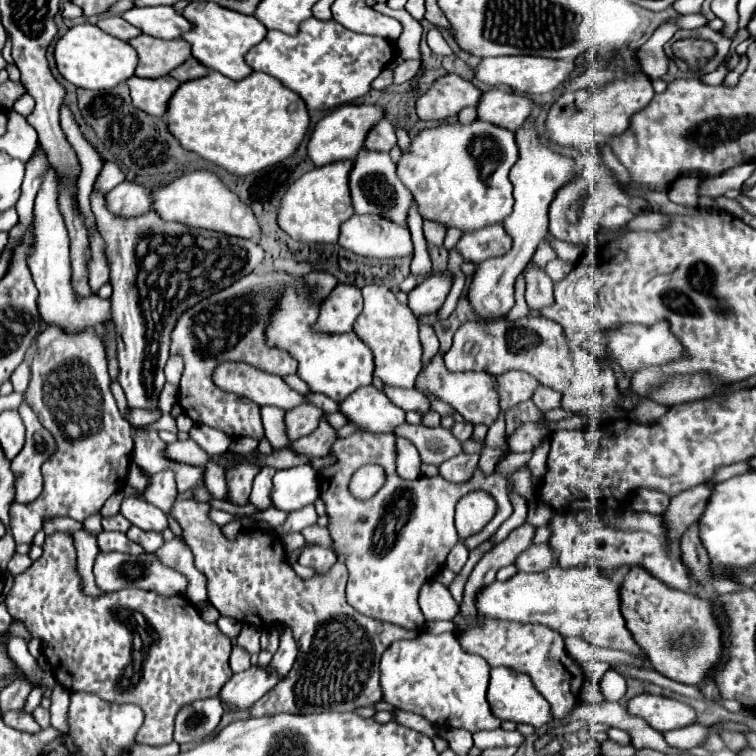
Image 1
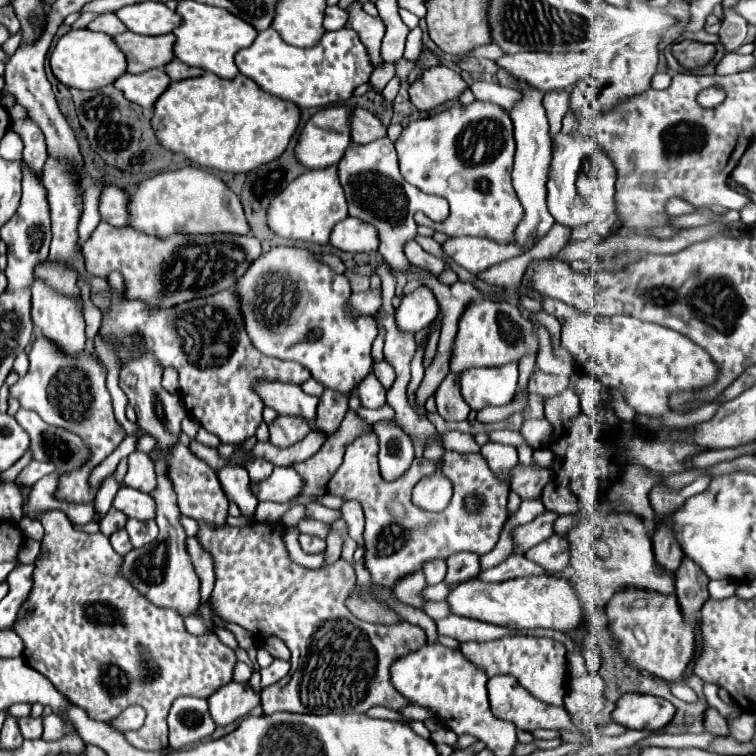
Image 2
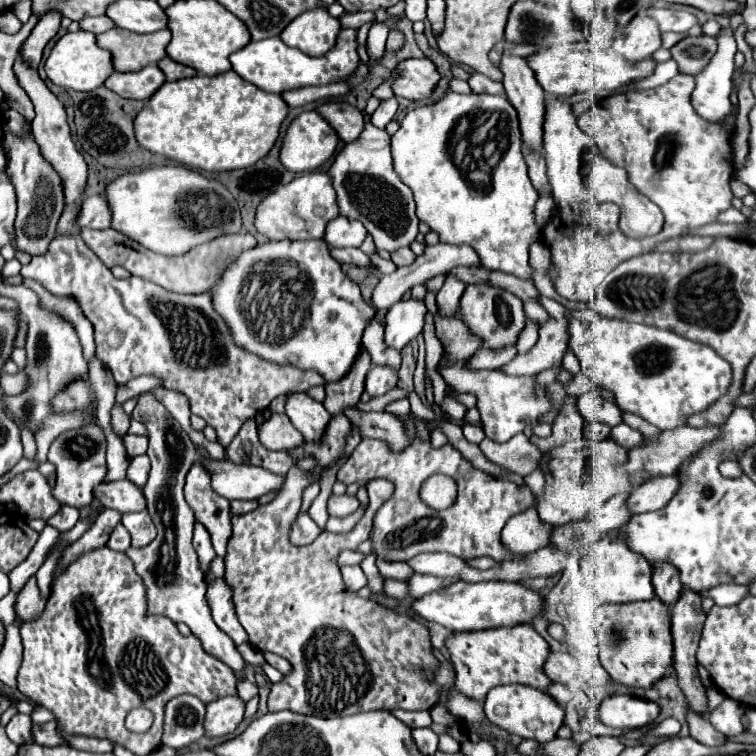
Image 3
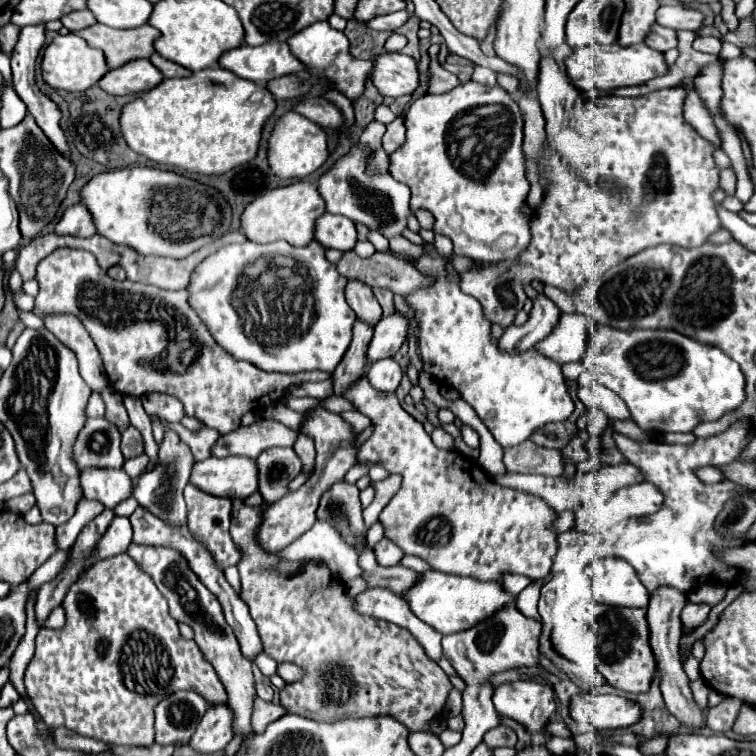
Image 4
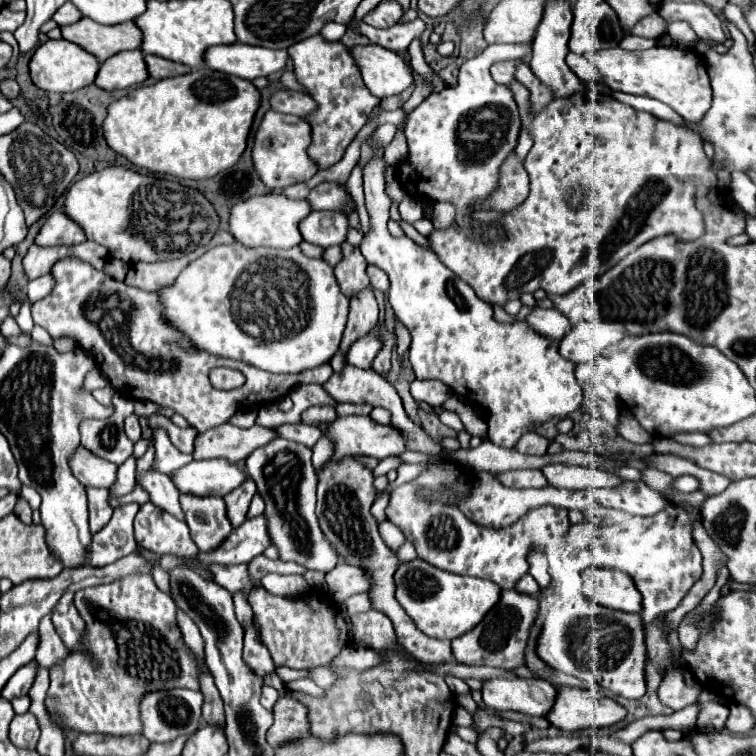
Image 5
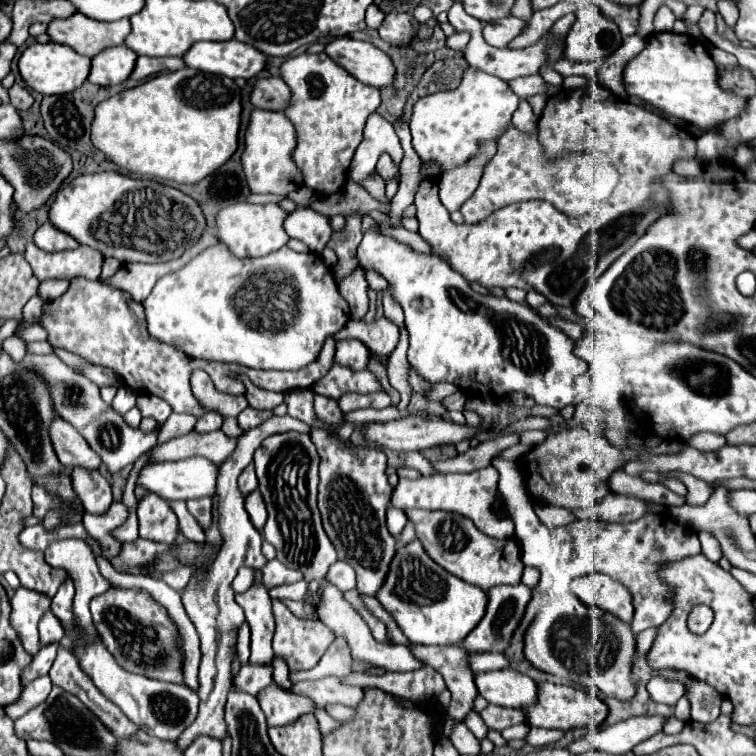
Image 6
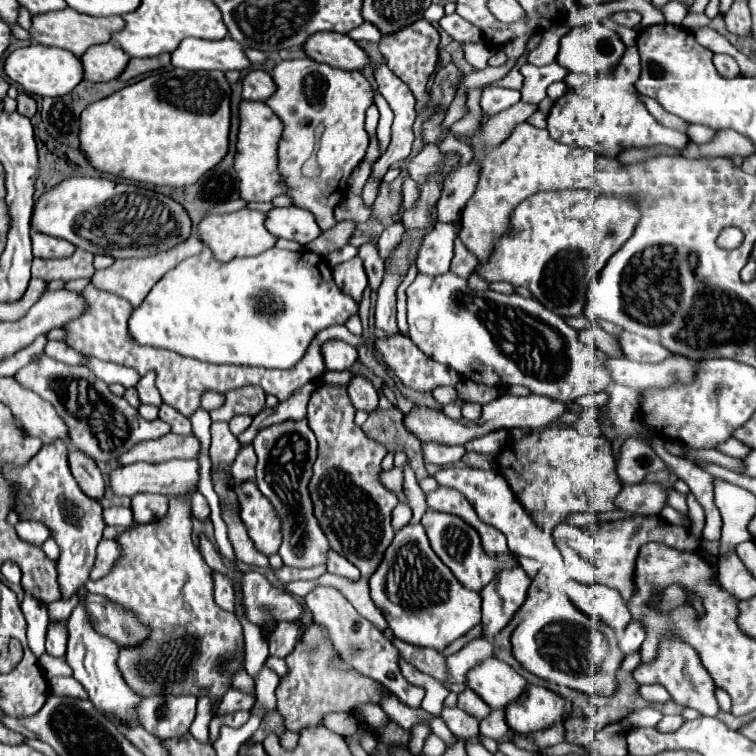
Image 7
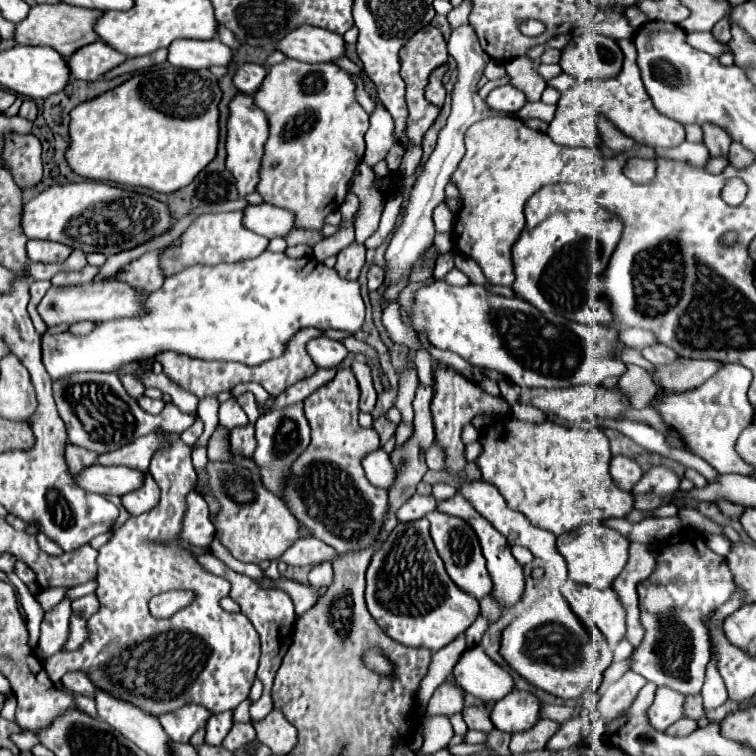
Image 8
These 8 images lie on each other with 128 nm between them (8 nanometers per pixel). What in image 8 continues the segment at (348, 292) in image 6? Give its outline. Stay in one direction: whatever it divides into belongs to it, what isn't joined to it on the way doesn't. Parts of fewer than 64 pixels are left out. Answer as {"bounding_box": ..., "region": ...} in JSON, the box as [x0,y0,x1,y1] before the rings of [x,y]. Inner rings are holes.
{"bounding_box":[334,244,366,280],"region":[[[352,244],[348,248],[344,248],[340,254],[338,254],[338,262],[334,266],[334,270],[346,278],[346,280],[358,280],[360,276],[360,270],[364,266],[364,254],[366,254],[366,248],[362,244]]]}

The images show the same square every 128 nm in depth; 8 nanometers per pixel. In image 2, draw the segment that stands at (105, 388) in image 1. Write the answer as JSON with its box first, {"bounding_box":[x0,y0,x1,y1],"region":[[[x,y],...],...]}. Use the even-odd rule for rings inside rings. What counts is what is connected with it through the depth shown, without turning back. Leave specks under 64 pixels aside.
{"bounding_box":[10,336,126,504],"region":[[[44,336],[36,338],[36,350],[28,356],[28,374],[10,388],[10,394],[20,400],[22,408],[34,410],[46,424],[74,432],[84,444],[88,444],[88,460],[78,470],[58,476],[58,490],[54,492],[54,498],[72,504],[90,504],[96,496],[96,488],[90,486],[92,470],[126,438],[124,428],[116,422],[112,412],[112,398],[106,388],[106,368],[98,358],[86,352],[80,352],[78,356],[64,354]]]}

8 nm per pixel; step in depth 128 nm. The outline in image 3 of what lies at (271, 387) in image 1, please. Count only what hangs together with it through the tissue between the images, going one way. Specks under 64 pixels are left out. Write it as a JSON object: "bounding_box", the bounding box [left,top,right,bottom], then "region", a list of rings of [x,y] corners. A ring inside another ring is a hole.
{"bounding_box":[284,392,332,440],"region":[[[306,392],[288,394],[284,410],[292,424],[304,434],[304,440],[318,440],[324,434],[324,426],[332,418],[328,416],[326,408],[312,400]]]}

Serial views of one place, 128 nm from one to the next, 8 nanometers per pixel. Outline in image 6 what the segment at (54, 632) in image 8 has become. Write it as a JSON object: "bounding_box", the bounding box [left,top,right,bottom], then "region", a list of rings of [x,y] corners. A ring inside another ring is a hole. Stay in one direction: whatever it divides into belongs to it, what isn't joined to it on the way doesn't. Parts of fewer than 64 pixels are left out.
{"bounding_box":[22,644,58,686],"region":[[[52,644],[48,648],[42,648],[36,656],[32,656],[32,662],[22,672],[22,684],[24,686],[30,684],[32,680],[36,680],[38,676],[48,674],[48,668],[52,666],[52,660],[56,658],[56,648],[58,648],[58,644]]]}

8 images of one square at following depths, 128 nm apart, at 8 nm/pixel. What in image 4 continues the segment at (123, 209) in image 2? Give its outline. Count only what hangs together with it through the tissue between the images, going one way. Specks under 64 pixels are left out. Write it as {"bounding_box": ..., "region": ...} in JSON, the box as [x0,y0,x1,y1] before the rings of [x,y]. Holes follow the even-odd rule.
{"bounding_box":[54,204,96,238],"region":[[[76,204],[76,206],[66,208],[66,212],[62,214],[54,232],[88,238],[88,236],[96,234],[96,226],[94,226],[94,218],[88,212],[88,208],[84,204]]]}

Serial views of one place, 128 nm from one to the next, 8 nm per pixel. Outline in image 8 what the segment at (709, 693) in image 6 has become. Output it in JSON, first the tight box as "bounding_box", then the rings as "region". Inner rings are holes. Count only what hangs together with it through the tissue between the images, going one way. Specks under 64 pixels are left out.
{"bounding_box":[632,530,734,696],"region":[[[684,530],[670,540],[666,540],[658,552],[658,564],[656,572],[640,584],[640,620],[646,628],[646,636],[642,640],[642,646],[634,650],[632,654],[632,670],[640,676],[644,676],[648,682],[654,682],[656,686],[672,688],[684,696],[696,696],[700,694],[700,688],[704,684],[704,672],[710,662],[710,642],[708,642],[708,630],[704,626],[704,618],[708,612],[722,606],[730,594],[734,592],[734,576],[728,568],[728,562],[724,556],[714,554],[706,542],[704,536],[692,530]]]}

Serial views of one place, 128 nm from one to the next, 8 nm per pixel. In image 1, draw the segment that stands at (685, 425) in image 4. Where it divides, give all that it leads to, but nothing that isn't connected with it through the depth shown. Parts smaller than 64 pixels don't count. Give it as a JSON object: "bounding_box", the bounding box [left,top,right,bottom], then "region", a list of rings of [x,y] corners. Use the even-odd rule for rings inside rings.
{"bounding_box":[524,264,682,374],"region":[[[528,264],[524,270],[524,280],[526,280],[526,302],[532,310],[544,308],[552,304],[552,280],[546,276],[544,268],[536,264]],[[658,322],[654,326],[638,326],[638,324],[626,324],[624,328],[612,330],[610,332],[610,354],[612,354],[612,362],[620,364],[626,372],[634,374],[636,370],[644,368],[644,366],[652,366],[652,364],[666,364],[668,360],[674,360],[678,356],[682,356],[680,352],[680,342],[672,336],[672,332],[668,332],[668,324]]]}

